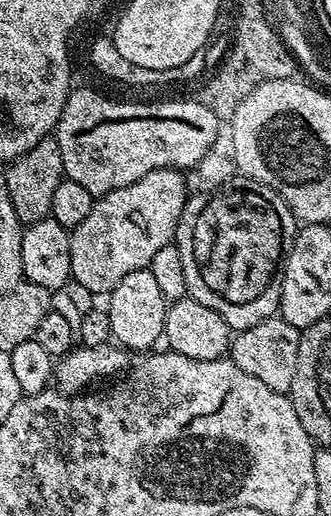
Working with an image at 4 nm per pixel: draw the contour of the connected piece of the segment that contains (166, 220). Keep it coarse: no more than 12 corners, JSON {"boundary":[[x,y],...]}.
{"boundary":[[175,167],[104,193],[70,230],[74,281],[110,294],[174,242]]}

